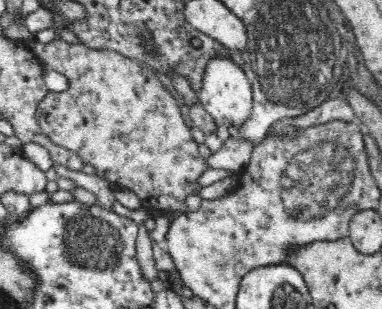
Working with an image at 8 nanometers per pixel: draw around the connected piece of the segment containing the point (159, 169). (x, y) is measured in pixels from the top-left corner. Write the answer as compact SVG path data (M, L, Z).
M53 39L47 43L40 43L36 40L26 40L23 42L26 47L33 52L40 60L44 61L51 69L54 69L60 74L64 74L69 80L68 88L63 92L49 92L37 106L37 122L39 127L43 130L43 133L54 143L60 147L67 148L73 153L78 154L84 164L91 164L94 167L95 173L98 176L103 176L108 182L110 182L112 188L130 189L138 195L141 200L143 208L148 212L161 212L163 214L172 214L174 212L187 211L186 198L190 194L198 193L200 186L198 186L198 178L202 176L203 172L208 170L208 161L198 153L198 143L194 141L192 134L190 133L189 126L184 121L185 109L179 98L173 93L169 86L163 81L152 68L148 68L144 64L138 62L136 59L124 56L118 51L111 51L108 49L98 50L90 48L84 43L70 43L63 39Z

